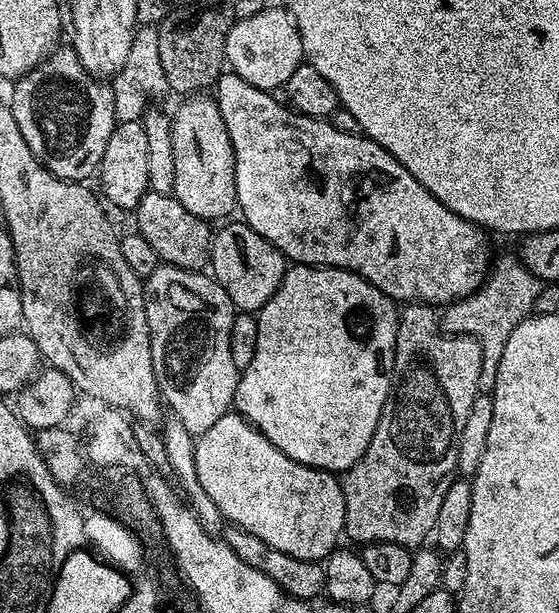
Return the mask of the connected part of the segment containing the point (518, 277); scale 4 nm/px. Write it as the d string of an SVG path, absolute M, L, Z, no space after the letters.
M520 260L505 261L501 270L490 272L479 288L469 297L444 306L443 325L450 333L462 333L464 337L474 337L483 351L481 386L485 391L492 390L499 359L503 359L503 347L507 338L525 317L533 313L533 304L542 287L542 280L533 274Z

